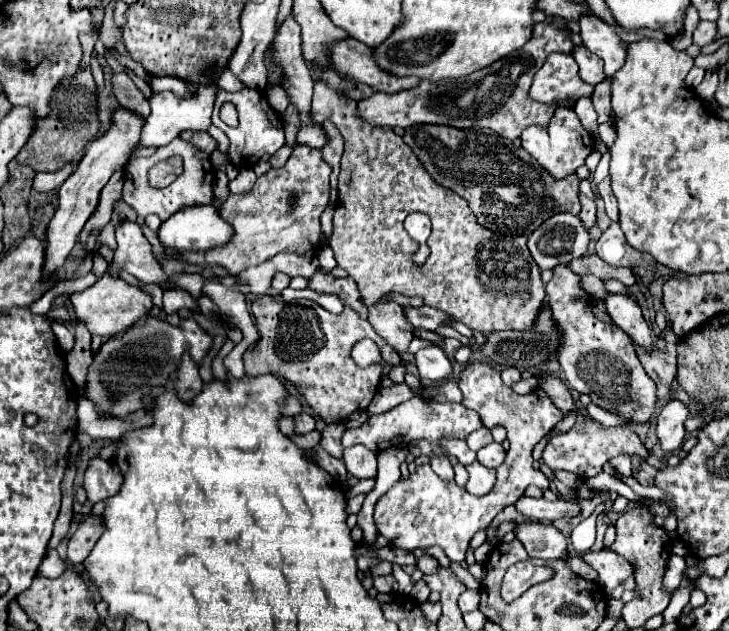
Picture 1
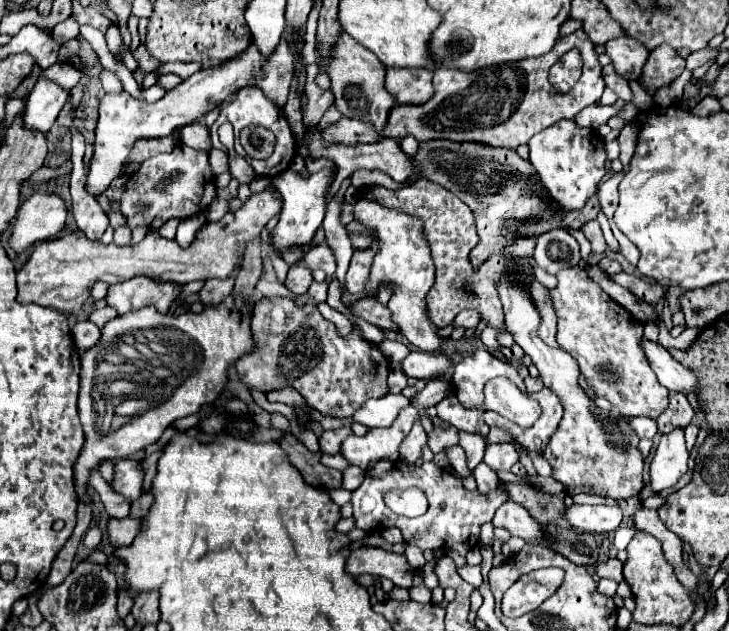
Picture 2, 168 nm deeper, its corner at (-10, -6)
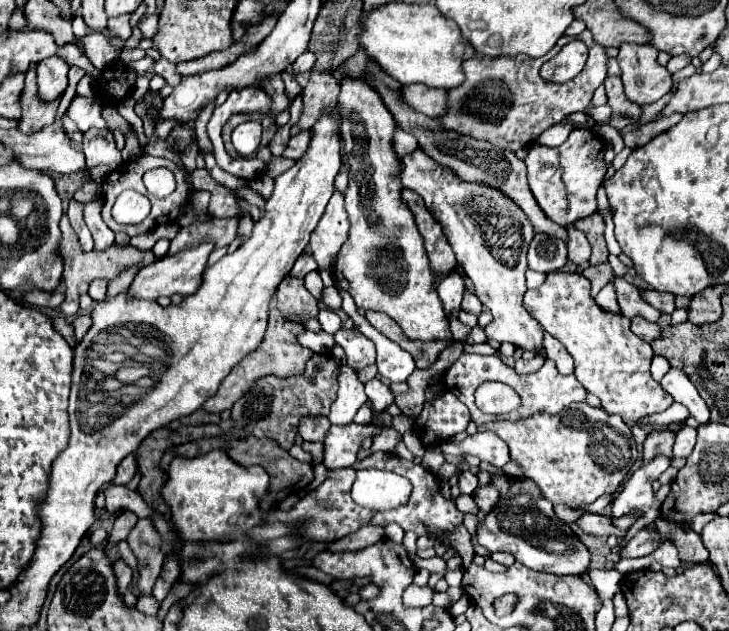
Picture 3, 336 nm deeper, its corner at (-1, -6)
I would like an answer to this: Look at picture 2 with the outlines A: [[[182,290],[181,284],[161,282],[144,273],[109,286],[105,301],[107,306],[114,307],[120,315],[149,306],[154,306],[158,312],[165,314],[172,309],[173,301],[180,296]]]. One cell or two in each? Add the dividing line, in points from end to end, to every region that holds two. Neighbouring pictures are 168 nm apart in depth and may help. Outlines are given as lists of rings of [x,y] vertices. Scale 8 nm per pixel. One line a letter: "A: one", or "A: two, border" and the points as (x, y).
A: one

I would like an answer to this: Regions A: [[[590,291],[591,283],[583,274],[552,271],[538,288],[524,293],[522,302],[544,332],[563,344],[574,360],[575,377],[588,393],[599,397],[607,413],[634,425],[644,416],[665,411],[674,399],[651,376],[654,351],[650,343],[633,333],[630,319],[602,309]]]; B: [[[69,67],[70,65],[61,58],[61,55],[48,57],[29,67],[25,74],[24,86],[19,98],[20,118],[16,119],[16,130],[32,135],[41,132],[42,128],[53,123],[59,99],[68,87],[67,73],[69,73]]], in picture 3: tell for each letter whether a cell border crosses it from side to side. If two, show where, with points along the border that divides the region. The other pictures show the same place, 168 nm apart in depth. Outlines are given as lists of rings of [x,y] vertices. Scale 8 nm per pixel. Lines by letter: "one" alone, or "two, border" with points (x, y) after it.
A: one
B: two, border (36, 64), (36, 95), (44, 102), (58, 100)

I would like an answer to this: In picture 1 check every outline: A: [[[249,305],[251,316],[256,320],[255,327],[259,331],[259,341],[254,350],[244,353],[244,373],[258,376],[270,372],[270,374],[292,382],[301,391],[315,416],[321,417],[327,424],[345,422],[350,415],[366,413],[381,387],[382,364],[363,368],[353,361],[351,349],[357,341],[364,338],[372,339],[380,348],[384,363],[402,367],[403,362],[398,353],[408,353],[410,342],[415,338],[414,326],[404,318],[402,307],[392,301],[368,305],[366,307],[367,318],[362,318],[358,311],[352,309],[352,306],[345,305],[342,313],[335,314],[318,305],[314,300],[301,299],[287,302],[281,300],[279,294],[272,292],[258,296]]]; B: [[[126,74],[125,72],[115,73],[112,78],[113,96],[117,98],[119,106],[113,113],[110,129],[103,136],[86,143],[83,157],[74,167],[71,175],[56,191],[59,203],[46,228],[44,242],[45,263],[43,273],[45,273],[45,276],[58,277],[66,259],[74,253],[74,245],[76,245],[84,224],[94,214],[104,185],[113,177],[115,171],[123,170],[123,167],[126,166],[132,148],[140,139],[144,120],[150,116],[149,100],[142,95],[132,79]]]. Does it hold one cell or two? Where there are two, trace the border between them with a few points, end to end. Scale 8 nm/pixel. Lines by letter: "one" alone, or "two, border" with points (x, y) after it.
A: two, border (367, 318), (366, 320), (371, 327), (398, 352)
B: two, border (119, 105), (134, 110), (144, 119)

